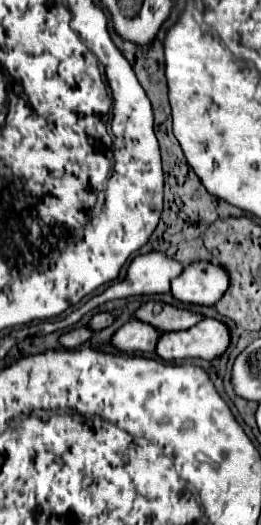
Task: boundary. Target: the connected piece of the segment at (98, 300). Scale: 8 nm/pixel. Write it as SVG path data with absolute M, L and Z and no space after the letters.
M149 252L149 254L137 256L137 258L129 264L129 270L127 270L125 280L111 284L103 294L93 296L87 304L83 304L79 310L71 312L71 314L69 314L67 318L63 318L63 320L57 320L57 322L39 322L39 324L37 324L37 330L39 330L39 334L51 334L51 332L55 332L55 330L69 328L69 326L73 326L75 322L79 322L89 310L95 310L95 308L99 308L101 304L109 302L109 300L119 300L119 298L129 298L129 296L141 296L141 294L165 294L165 292L169 292L169 288L171 288L171 280L177 278L177 276L181 274L181 270L183 270L183 266L181 266L177 260L167 258L167 256L161 254L161 252Z

